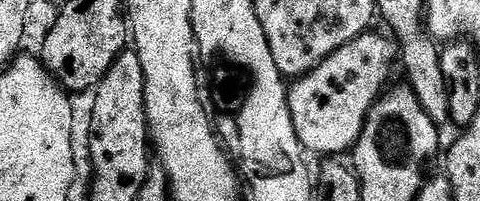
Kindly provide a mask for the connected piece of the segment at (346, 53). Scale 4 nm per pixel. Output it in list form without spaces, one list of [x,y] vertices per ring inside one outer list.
[[[366,32],[356,36],[351,42],[337,48],[324,62],[317,64],[317,68],[313,68],[308,74],[302,74],[290,83],[287,103],[293,116],[293,128],[304,151],[311,153],[312,150],[315,154],[327,154],[323,156],[343,156],[339,154],[345,153],[346,150],[347,153],[354,151],[369,112],[388,89],[391,65],[394,62],[398,63],[401,58],[401,50],[394,37],[386,33],[385,35],[373,33]]]

